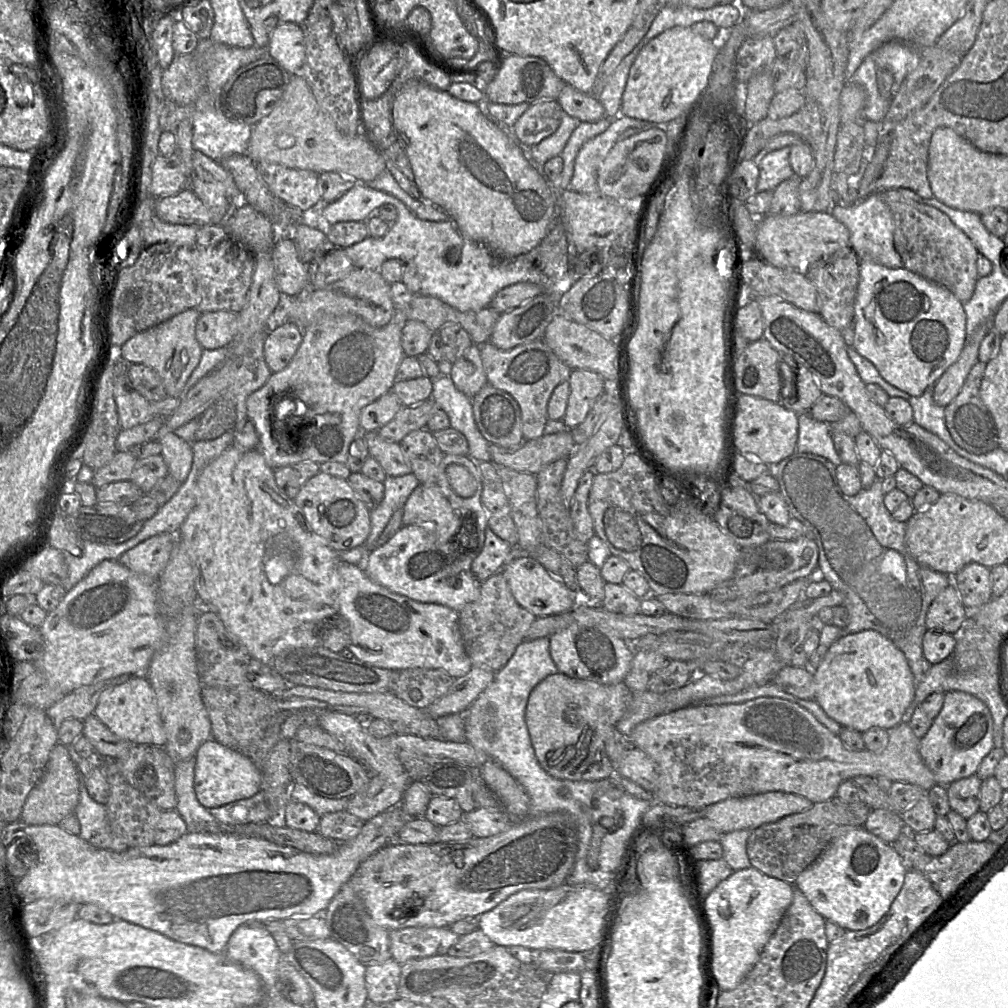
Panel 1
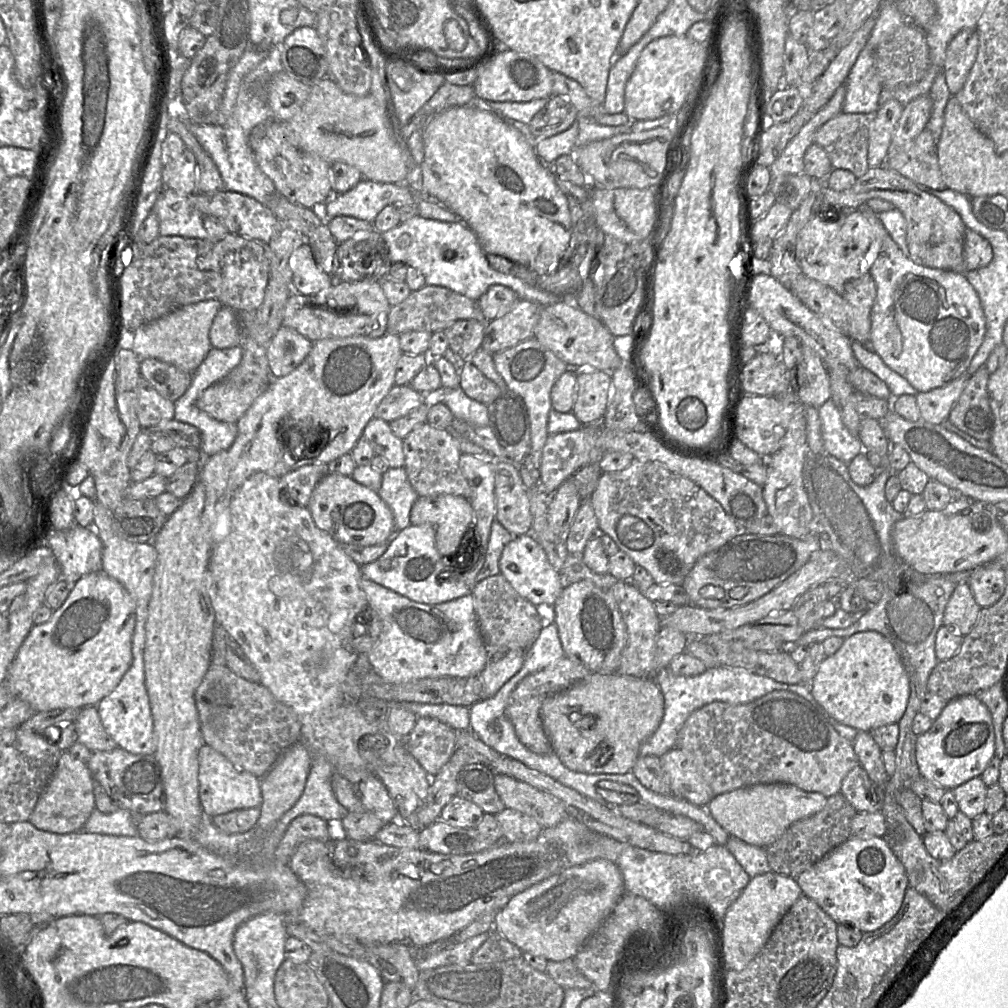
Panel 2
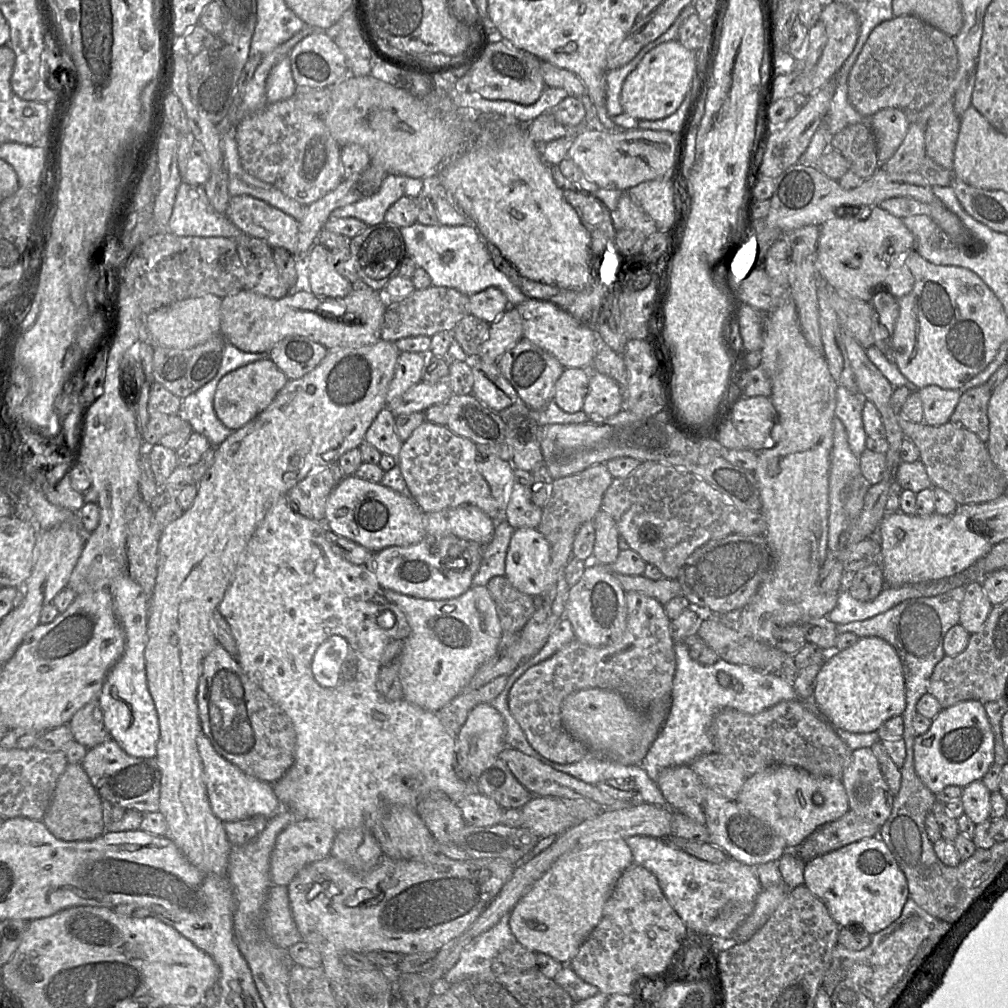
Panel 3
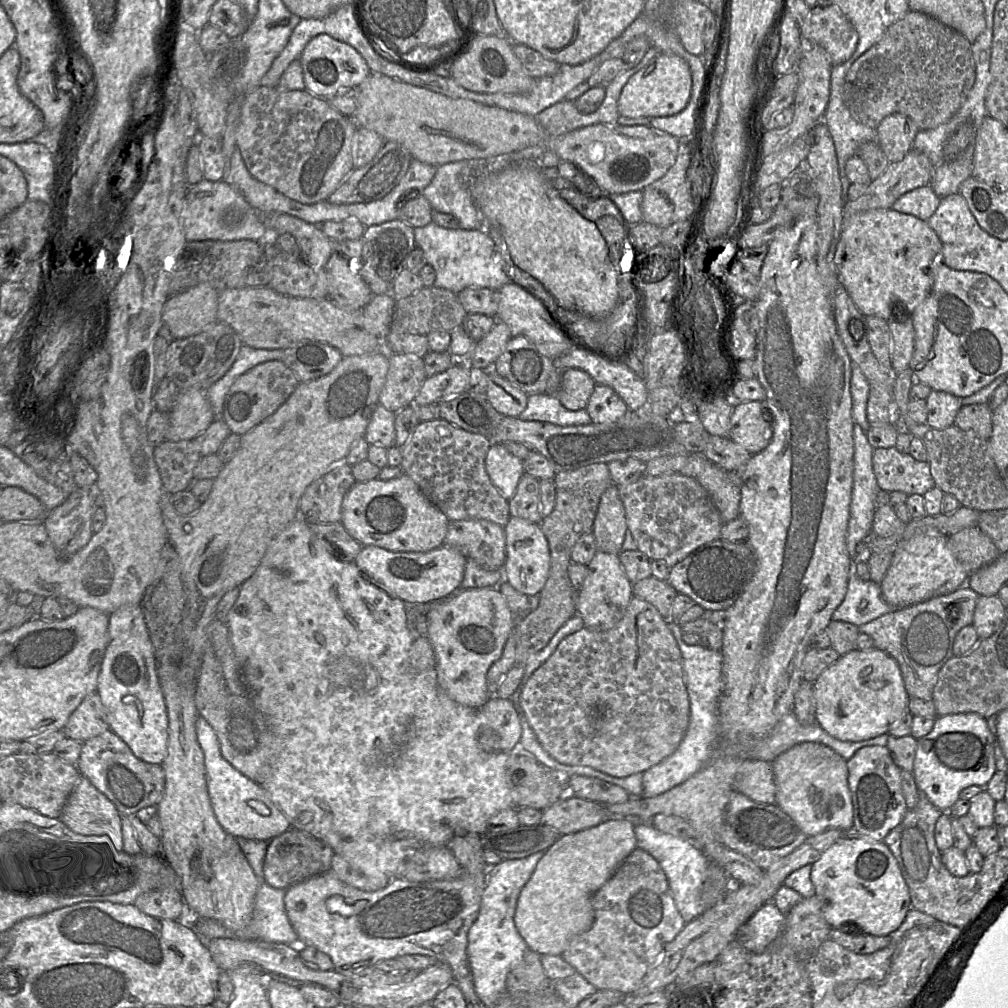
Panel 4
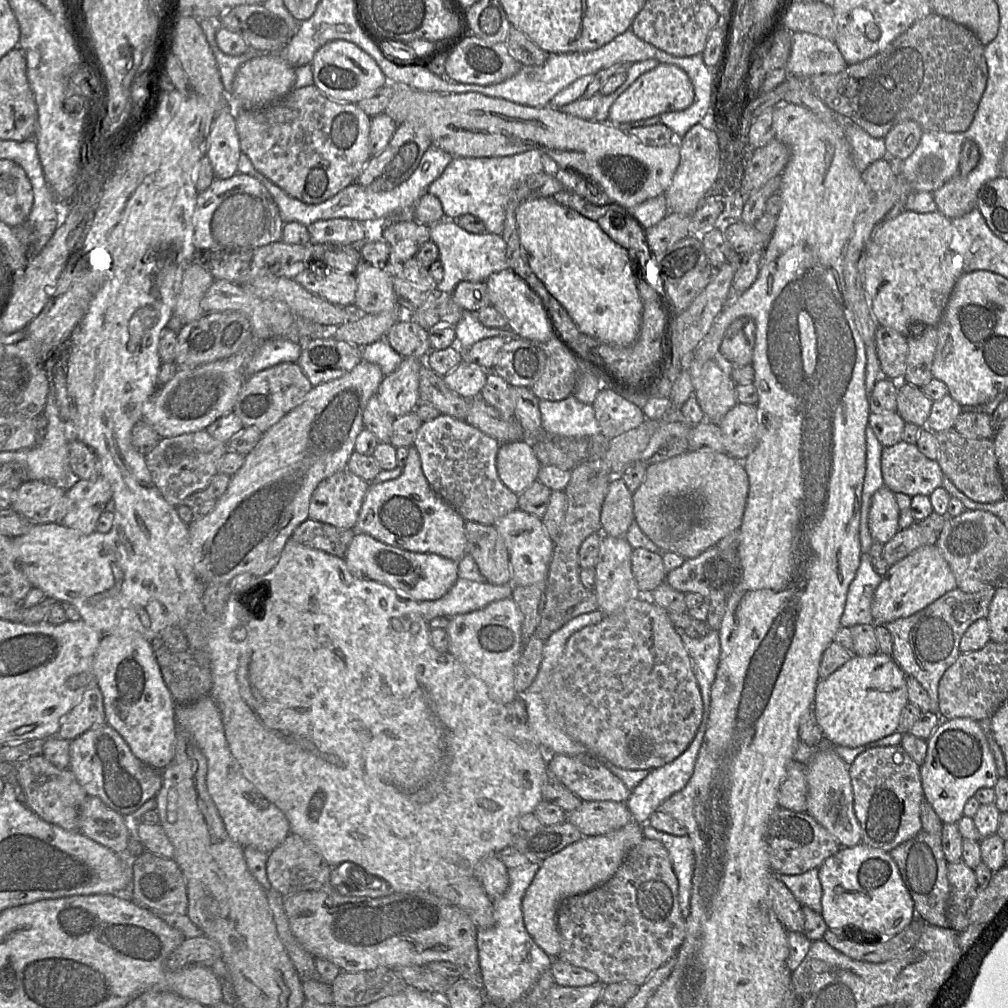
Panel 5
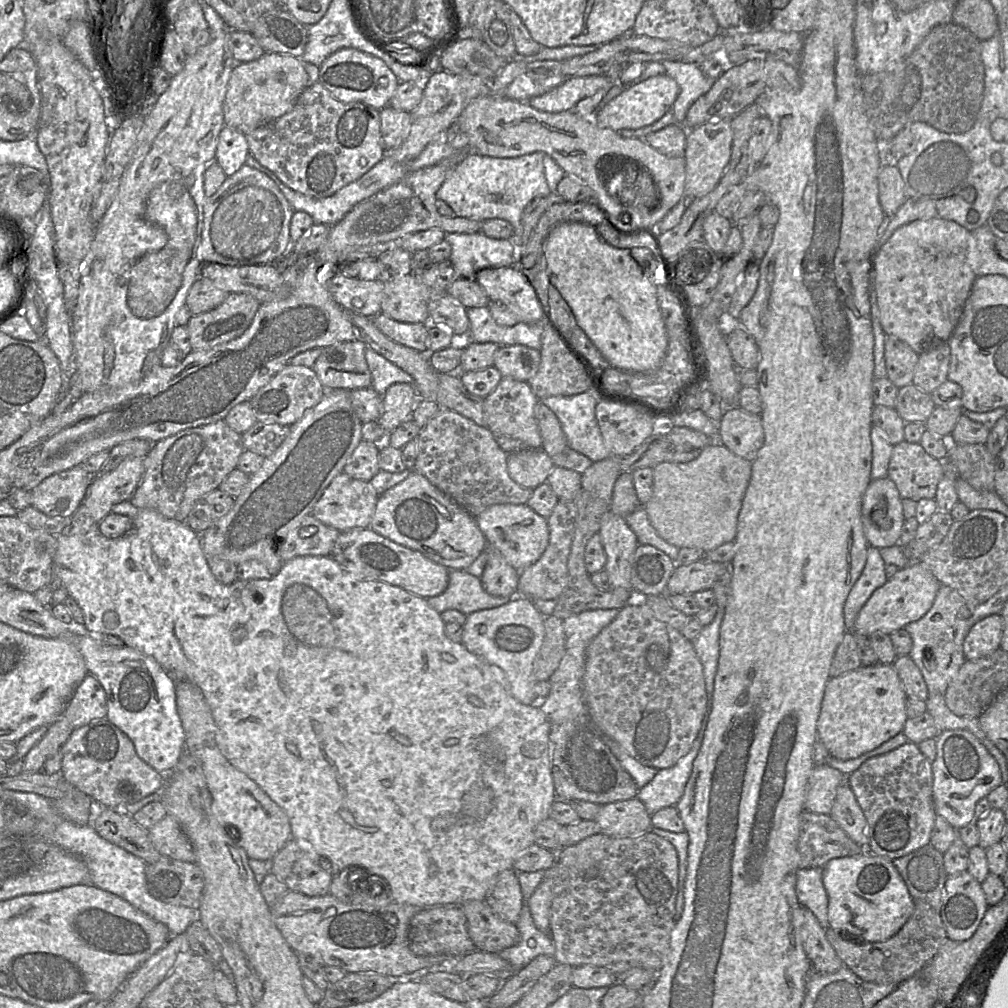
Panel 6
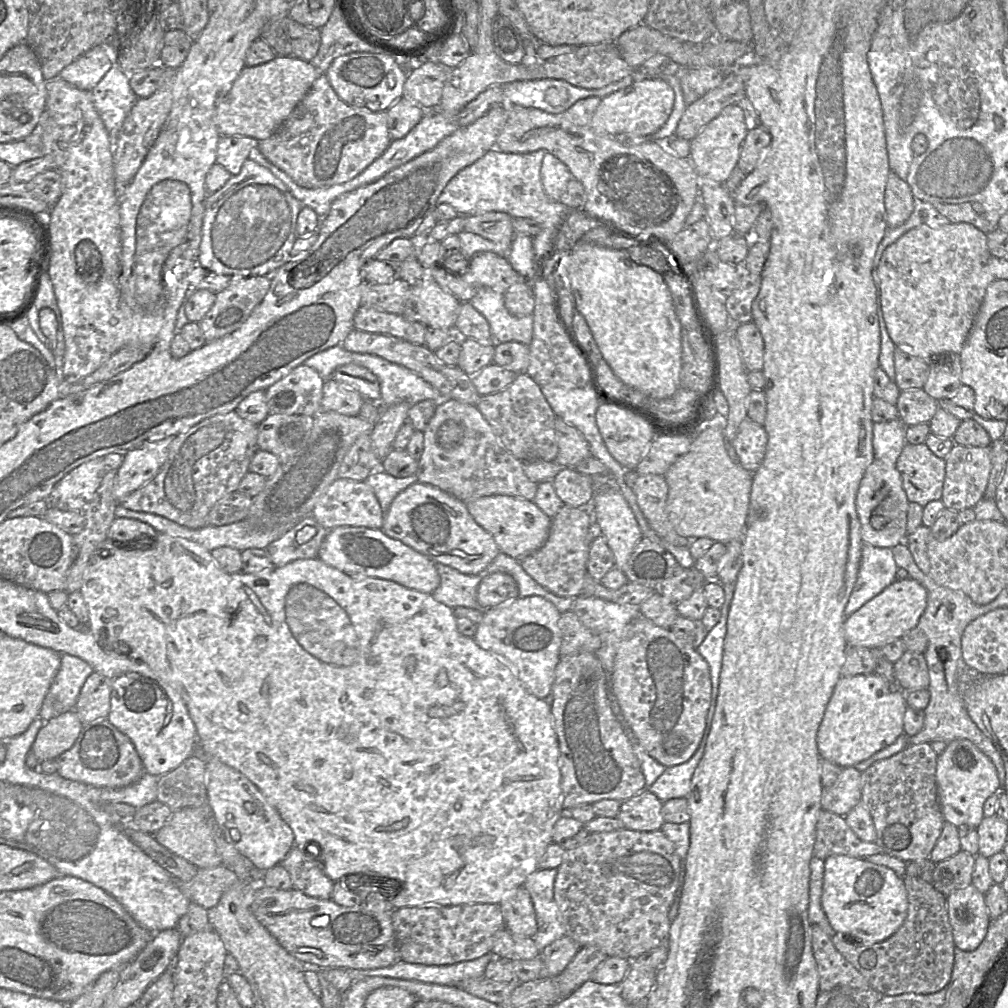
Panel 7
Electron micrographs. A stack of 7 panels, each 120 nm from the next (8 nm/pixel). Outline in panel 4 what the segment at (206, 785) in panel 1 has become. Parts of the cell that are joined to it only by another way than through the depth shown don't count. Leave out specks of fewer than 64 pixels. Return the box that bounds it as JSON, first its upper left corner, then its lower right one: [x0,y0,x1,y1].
[195,716,290,841]

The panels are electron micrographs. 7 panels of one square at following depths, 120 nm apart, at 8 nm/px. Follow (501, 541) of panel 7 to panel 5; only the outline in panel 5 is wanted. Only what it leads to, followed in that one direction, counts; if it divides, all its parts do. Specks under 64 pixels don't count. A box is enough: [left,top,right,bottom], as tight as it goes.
[494,509,554,586]

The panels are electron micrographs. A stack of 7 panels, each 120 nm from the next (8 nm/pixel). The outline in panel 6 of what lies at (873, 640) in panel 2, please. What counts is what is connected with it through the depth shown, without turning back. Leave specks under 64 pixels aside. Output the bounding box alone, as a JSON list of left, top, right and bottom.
[817,663,907,758]

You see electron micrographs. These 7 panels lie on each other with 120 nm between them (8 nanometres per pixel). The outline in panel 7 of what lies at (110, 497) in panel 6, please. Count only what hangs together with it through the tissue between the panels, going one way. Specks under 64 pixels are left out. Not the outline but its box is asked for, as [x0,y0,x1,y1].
[113,436,174,501]

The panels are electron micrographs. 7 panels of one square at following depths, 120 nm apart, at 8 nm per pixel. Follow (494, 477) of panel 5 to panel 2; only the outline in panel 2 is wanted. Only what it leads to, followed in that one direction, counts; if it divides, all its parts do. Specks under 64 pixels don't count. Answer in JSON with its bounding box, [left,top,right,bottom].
[403,421,471,500]

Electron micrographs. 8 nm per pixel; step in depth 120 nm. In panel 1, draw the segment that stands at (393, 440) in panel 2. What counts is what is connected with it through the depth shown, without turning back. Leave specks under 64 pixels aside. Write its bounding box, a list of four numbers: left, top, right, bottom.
[363,431,412,477]

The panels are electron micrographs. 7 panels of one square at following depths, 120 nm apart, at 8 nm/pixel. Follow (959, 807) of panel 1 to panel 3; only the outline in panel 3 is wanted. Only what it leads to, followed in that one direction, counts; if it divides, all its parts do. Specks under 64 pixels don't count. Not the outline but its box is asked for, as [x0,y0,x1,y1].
[962,779,991,825]

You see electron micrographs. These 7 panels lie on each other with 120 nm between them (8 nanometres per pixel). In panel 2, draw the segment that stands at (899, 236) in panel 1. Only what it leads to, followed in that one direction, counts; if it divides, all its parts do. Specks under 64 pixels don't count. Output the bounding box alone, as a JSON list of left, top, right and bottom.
[825,166,971,274]

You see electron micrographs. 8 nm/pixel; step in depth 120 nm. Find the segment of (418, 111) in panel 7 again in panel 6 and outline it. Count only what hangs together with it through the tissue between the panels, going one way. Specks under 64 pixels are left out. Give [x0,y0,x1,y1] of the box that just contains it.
[380,106,411,152]

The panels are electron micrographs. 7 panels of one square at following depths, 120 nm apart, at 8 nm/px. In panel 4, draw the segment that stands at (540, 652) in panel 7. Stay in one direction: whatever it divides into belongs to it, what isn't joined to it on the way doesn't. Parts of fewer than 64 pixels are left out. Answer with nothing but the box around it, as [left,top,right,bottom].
[426,588,515,709]

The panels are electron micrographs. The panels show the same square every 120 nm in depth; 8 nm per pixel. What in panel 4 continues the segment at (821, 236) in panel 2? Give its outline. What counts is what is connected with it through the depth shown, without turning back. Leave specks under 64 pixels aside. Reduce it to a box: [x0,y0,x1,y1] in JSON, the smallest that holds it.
[834,207,942,321]

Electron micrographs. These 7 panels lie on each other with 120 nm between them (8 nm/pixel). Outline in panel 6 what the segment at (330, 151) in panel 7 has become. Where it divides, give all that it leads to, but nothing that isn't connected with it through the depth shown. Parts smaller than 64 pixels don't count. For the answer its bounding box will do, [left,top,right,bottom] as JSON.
[246,81,385,198]

